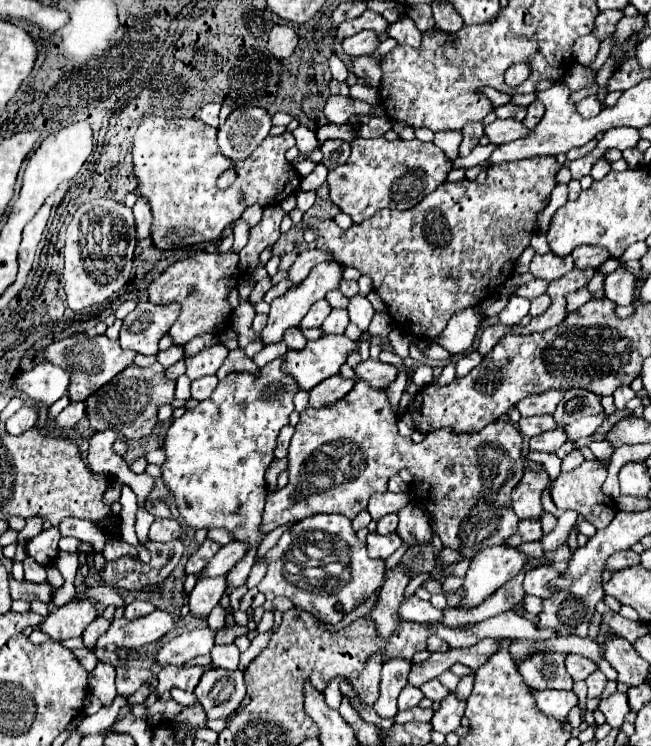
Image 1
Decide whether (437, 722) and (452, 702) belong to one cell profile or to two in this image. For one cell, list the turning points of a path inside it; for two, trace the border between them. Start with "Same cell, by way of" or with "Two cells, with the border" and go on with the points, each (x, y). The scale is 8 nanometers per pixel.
Same cell, by way of (444, 712)

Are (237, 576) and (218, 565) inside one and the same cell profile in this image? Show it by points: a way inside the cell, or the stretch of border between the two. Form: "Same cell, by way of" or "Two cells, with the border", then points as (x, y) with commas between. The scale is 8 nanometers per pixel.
Two cells, with the border (228, 573), (237, 563), (239, 563), (240, 560), (244, 559), (244, 556), (247, 556), (247, 553), (250, 551), (253, 545)

